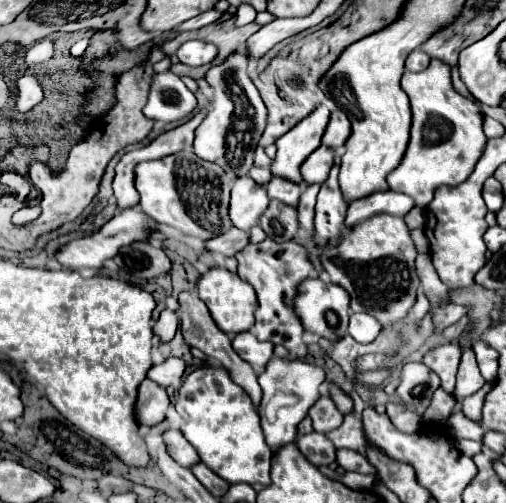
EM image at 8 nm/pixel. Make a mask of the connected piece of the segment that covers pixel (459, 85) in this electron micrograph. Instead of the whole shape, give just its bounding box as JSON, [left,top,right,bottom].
[451,65,477,102]

